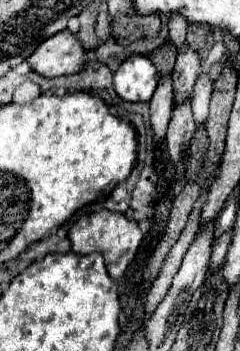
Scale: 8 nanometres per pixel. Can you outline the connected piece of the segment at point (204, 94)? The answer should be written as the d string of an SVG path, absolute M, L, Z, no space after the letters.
M200 75L192 91L192 113L196 123L204 123L208 117L210 93L212 93L212 79L208 75Z

